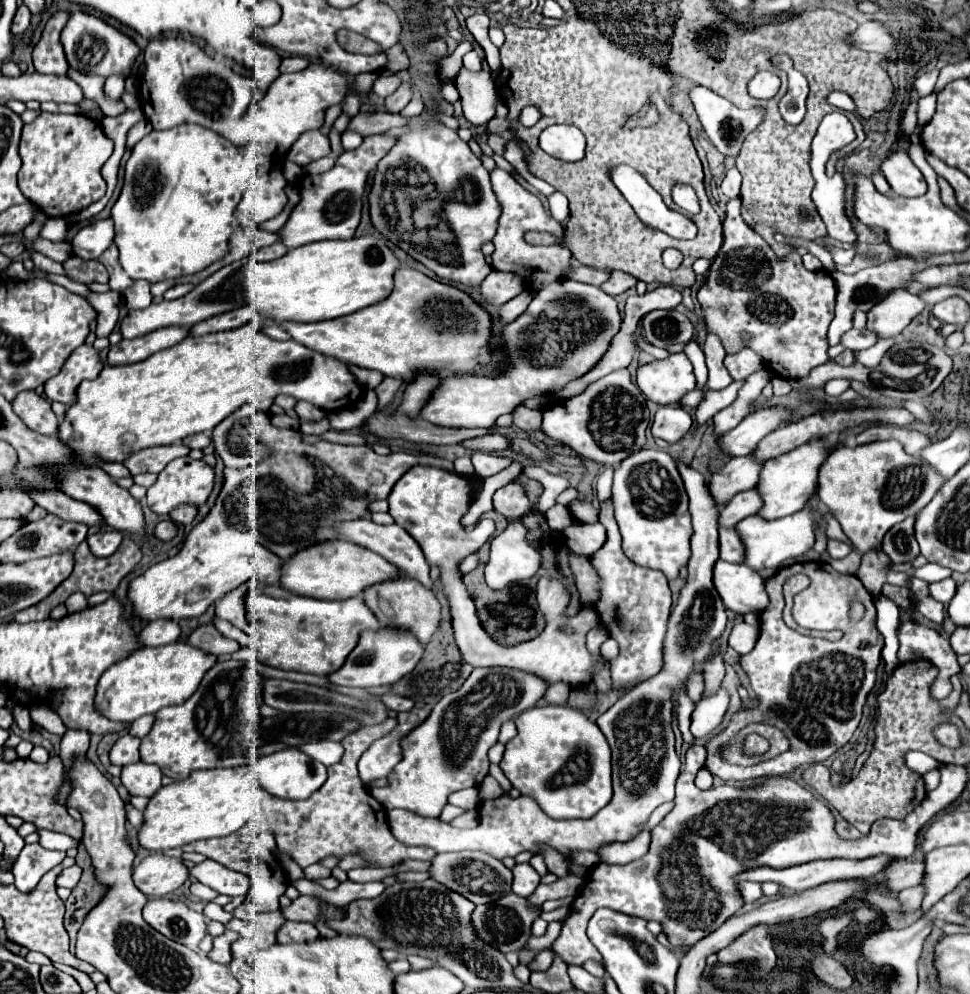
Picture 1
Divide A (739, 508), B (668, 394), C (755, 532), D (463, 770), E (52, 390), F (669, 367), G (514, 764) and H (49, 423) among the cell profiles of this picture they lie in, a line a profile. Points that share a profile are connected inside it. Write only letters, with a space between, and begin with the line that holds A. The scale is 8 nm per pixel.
A
B F
C
D
E
G
H

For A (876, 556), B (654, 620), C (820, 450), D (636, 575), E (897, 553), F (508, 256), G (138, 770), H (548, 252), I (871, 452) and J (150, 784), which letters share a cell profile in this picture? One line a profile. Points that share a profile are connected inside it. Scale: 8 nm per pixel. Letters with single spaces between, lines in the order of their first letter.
A
B D
C
E
F H
G J
I

